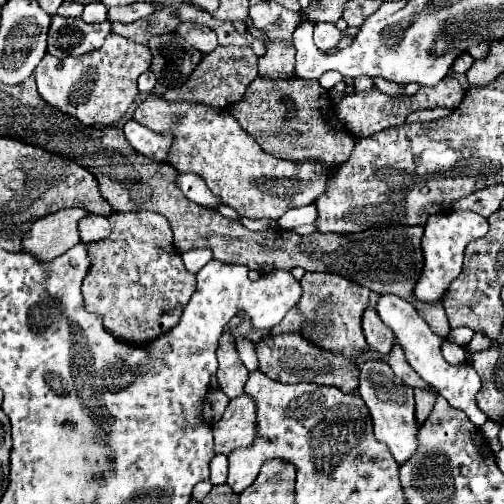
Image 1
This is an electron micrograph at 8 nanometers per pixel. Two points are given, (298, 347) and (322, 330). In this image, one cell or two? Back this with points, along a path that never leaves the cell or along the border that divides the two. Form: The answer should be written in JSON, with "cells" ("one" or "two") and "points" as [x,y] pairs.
{"cells":"two","points":[[299,334],[309,343],[321,349],[338,353],[346,358],[346,360],[358,363]]}

